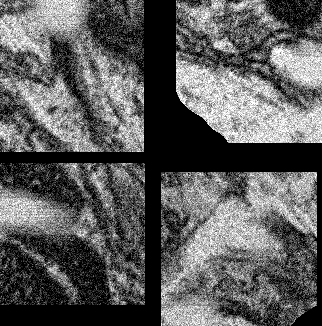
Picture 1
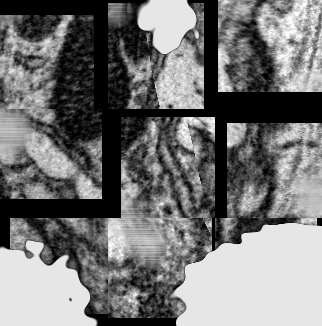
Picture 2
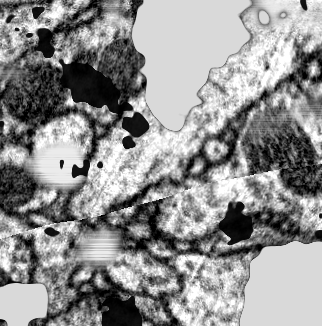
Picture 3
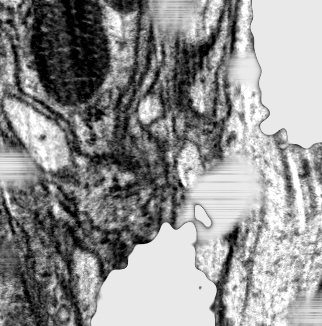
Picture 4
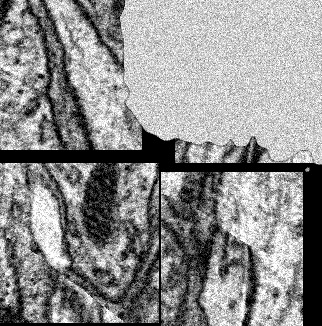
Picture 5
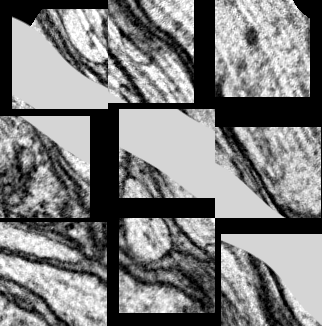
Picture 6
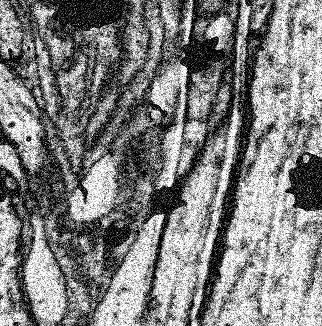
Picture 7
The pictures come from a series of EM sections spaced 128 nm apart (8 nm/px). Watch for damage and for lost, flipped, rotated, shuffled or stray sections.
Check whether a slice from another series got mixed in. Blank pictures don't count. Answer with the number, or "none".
3

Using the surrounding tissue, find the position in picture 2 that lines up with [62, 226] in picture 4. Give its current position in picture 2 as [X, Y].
[79, 231]

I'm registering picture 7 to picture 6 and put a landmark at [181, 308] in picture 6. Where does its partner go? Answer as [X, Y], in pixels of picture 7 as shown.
[82, 262]

